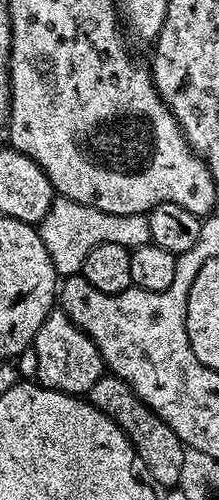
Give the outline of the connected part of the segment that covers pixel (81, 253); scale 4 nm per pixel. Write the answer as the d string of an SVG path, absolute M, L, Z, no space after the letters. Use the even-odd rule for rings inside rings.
M57 196L53 200L46 217L38 224L38 230L43 244L46 245L46 251L50 254L51 263L62 277L79 274L86 255L98 245L118 244L132 250L151 242L147 216L104 213L93 206L82 205L64 196Z

